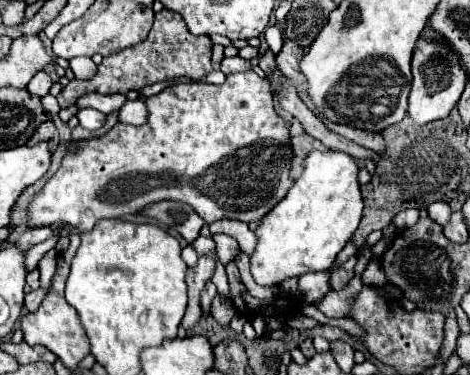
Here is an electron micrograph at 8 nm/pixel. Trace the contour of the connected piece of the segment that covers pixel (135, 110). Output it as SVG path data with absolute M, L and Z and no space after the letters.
M127 100L119 110L119 122L131 126L143 126L147 122L147 106L143 100Z

